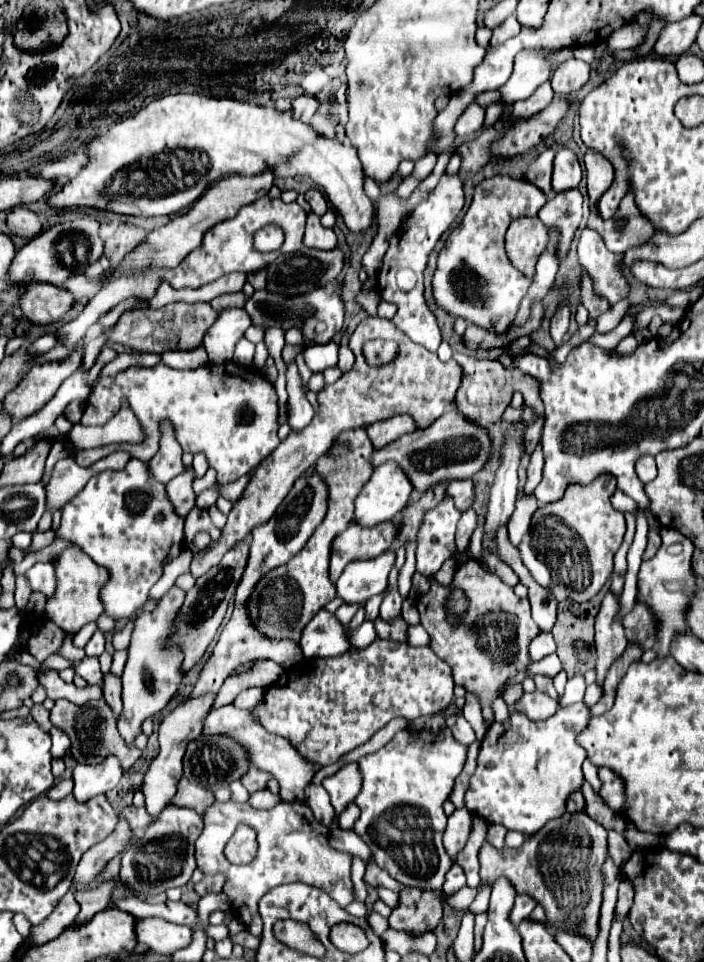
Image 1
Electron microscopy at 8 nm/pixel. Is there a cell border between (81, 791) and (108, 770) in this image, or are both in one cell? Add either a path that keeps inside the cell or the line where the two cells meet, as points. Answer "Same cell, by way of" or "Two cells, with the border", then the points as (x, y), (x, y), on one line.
Same cell, by way of (96, 783)

